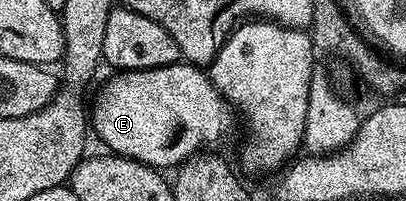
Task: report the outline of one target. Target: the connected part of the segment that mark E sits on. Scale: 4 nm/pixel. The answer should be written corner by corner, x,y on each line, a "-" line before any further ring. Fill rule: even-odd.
185,60
171,66
151,70
124,70
113,75
98,90
92,106
92,130
98,133
107,151
120,158
131,158
155,168
177,168
193,154
206,148
214,148
230,130
232,108
222,93
212,84
209,73
201,66

